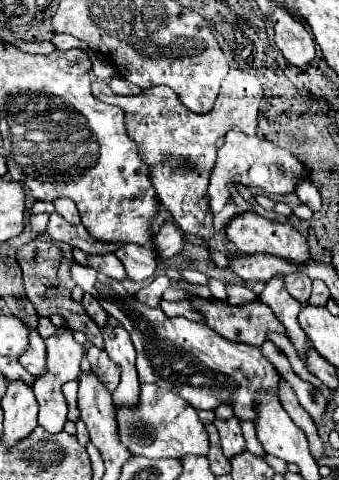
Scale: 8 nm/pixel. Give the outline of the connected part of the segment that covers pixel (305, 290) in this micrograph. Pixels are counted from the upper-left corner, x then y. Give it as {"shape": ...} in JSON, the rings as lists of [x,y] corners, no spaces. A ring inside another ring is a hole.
{"shape":[[[291,273],[285,277],[285,287],[297,301],[305,305],[311,293],[311,277],[307,277],[305,273]]]}

